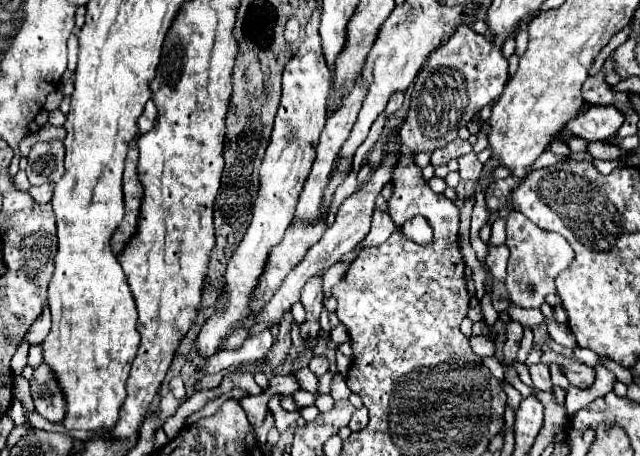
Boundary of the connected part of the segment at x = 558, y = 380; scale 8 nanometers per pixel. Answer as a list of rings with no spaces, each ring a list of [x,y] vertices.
[[[551,364],[549,366],[549,369],[551,374],[552,384],[566,390],[570,384],[567,378],[564,376],[564,374],[562,374],[560,368],[558,368],[556,364]]]

